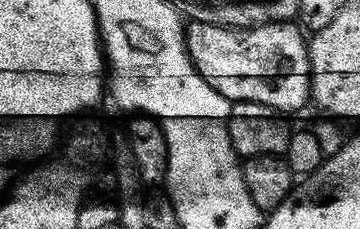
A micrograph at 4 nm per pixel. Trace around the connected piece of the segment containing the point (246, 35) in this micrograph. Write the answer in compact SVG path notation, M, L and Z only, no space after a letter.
M192 21L184 28L184 44L196 72L232 103L254 101L281 113L309 106L312 70L308 39L295 22L219 27Z

